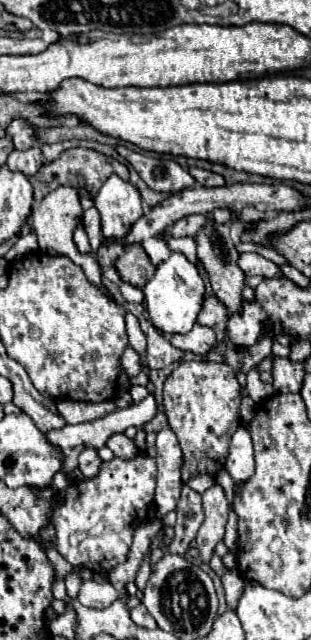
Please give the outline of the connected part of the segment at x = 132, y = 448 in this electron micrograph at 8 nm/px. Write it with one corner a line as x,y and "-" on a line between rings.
115,434
109,438
109,448
113,450
113,454
117,458
123,458
123,460
131,460
139,454
139,448
133,444
133,440
129,440
127,436
123,434

